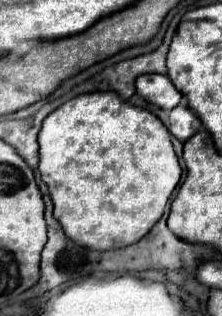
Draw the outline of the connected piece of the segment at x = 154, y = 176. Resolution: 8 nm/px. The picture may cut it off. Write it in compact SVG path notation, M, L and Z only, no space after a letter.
M90 92L64 102L46 116L38 142L40 174L54 202L54 218L70 238L94 250L124 248L146 236L158 218L162 218L182 176L168 128L158 116L146 108L132 106L116 92Z

